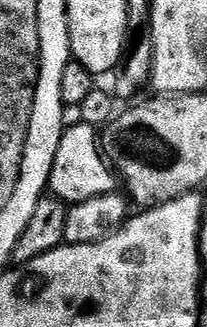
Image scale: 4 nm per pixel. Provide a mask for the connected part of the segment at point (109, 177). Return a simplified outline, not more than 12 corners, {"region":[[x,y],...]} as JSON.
{"region":[[83,121],[66,125],[48,193],[72,204],[112,194],[119,179]]}

